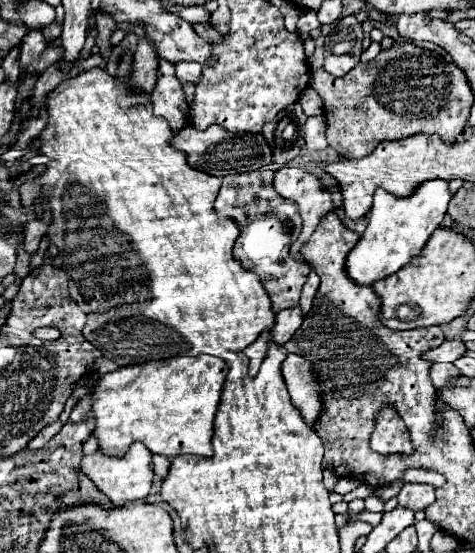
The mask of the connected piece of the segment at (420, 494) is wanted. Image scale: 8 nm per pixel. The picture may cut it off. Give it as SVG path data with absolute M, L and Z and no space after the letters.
M404 485L398 493L398 503L414 511L424 511L434 503L434 491L436 489L432 485Z

